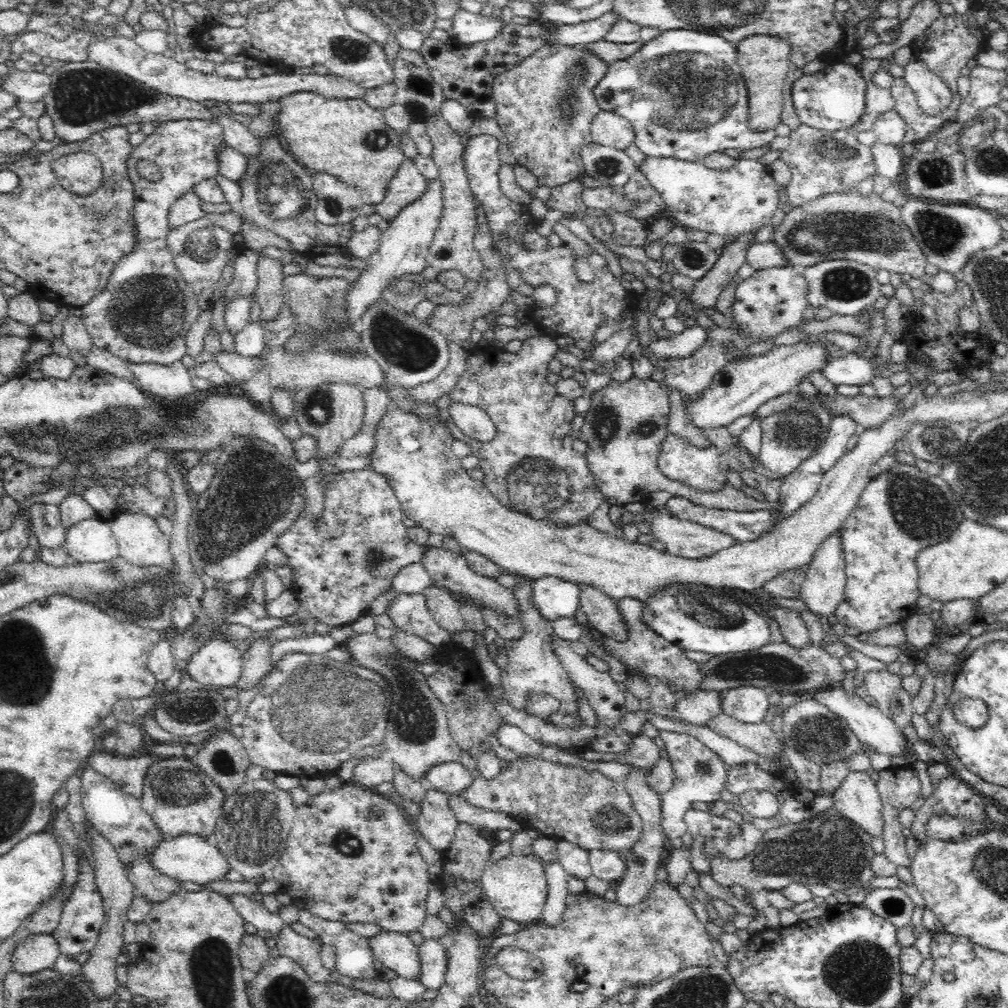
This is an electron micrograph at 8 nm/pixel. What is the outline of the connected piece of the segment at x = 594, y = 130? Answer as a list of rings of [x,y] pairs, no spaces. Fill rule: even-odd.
[[[601,110],[594,118],[590,133],[593,143],[623,150],[634,144],[635,133],[630,122],[618,114]]]

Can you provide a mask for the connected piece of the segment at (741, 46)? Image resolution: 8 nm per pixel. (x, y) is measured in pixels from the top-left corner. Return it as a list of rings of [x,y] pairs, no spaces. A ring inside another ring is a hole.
[[[750,35],[738,42],[737,64],[742,69],[741,81],[747,85],[749,95],[749,126],[754,132],[775,129],[781,122],[784,105],[784,81],[792,69],[790,43],[780,37],[770,35]]]

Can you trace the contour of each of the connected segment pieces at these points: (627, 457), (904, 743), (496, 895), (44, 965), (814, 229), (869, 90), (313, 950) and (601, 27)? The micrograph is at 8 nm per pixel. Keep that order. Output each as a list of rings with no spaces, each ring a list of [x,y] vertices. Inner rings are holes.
[[[630,378],[626,382],[611,380],[601,390],[591,394],[580,438],[588,445],[585,455],[587,465],[605,500],[611,505],[646,503],[651,492],[666,490],[670,496],[687,498],[708,508],[754,512],[776,507],[776,503],[750,498],[730,483],[716,492],[700,492],[666,477],[657,465],[657,456],[662,440],[669,433],[669,412],[669,388],[663,381],[650,378]]]
[[[836,686],[820,690],[820,692],[814,694],[812,700],[825,705],[834,714],[838,714],[839,717],[845,718],[854,734],[866,746],[875,749],[880,754],[886,754],[886,756],[902,756],[902,758],[909,756],[909,742],[904,733],[894,724],[894,721],[888,718],[875,705],[866,704],[856,693],[849,694],[846,690],[843,690],[842,686]]]
[[[511,853],[495,863],[488,864],[482,874],[481,885],[488,901],[502,918],[509,918],[524,925],[540,923],[548,894],[548,881],[542,860],[534,853]]]
[[[31,934],[16,944],[11,954],[11,970],[29,975],[52,969],[60,955],[59,944],[51,934]]]
[[[857,187],[826,194],[792,208],[773,230],[771,241],[780,247],[791,266],[809,267],[827,260],[852,259],[876,270],[886,269],[890,274],[898,272],[914,278],[927,278],[926,254],[901,219],[898,206],[884,202],[874,192],[864,196]]]
[[[866,78],[866,108],[854,130],[856,132],[873,130],[873,125],[878,118],[893,109],[895,109],[895,99],[892,97],[891,90],[879,88],[873,80]]]
[[[285,924],[275,939],[280,955],[297,962],[314,982],[329,982],[331,970],[324,967],[315,938],[302,936]]]
[[[612,11],[605,12],[602,16],[571,25],[558,25],[551,30],[551,37],[547,40],[550,46],[576,46],[598,42],[618,20],[617,14]]]

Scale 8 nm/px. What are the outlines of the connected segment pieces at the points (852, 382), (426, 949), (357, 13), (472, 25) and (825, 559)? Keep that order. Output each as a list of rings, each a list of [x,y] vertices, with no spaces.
[[[845,352],[836,358],[830,358],[821,372],[835,385],[864,386],[870,384],[872,378],[878,374],[880,365],[883,364],[877,360],[870,363],[868,359]]]
[[[424,940],[419,946],[419,981],[428,989],[440,988],[448,964],[447,948],[438,940]]]
[[[352,4],[344,7],[346,19],[354,29],[368,35],[374,42],[384,46],[388,42],[388,34],[391,28],[380,18],[375,17],[368,9]]]
[[[460,9],[452,19],[451,36],[464,44],[492,40],[503,29],[502,20],[492,15],[474,14]]]
[[[837,530],[822,542],[809,564],[810,567],[799,598],[804,601],[808,611],[816,614],[816,617],[820,616],[828,619],[828,617],[835,615],[839,603],[843,602],[847,582],[845,574],[846,559],[844,559],[844,551],[842,551],[842,539],[837,535]]]

